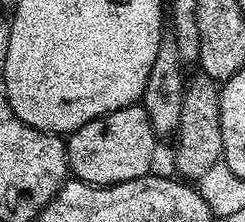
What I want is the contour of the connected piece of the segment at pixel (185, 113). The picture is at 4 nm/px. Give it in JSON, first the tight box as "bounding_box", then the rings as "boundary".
{"bounding_box":[174,70,222,182],"boundary":[[[201,70],[195,71],[186,81],[182,97],[180,126],[176,133],[178,145],[174,148],[174,168],[179,177],[186,182],[196,182],[222,158],[222,123],[220,122],[219,81],[213,80]]]}

